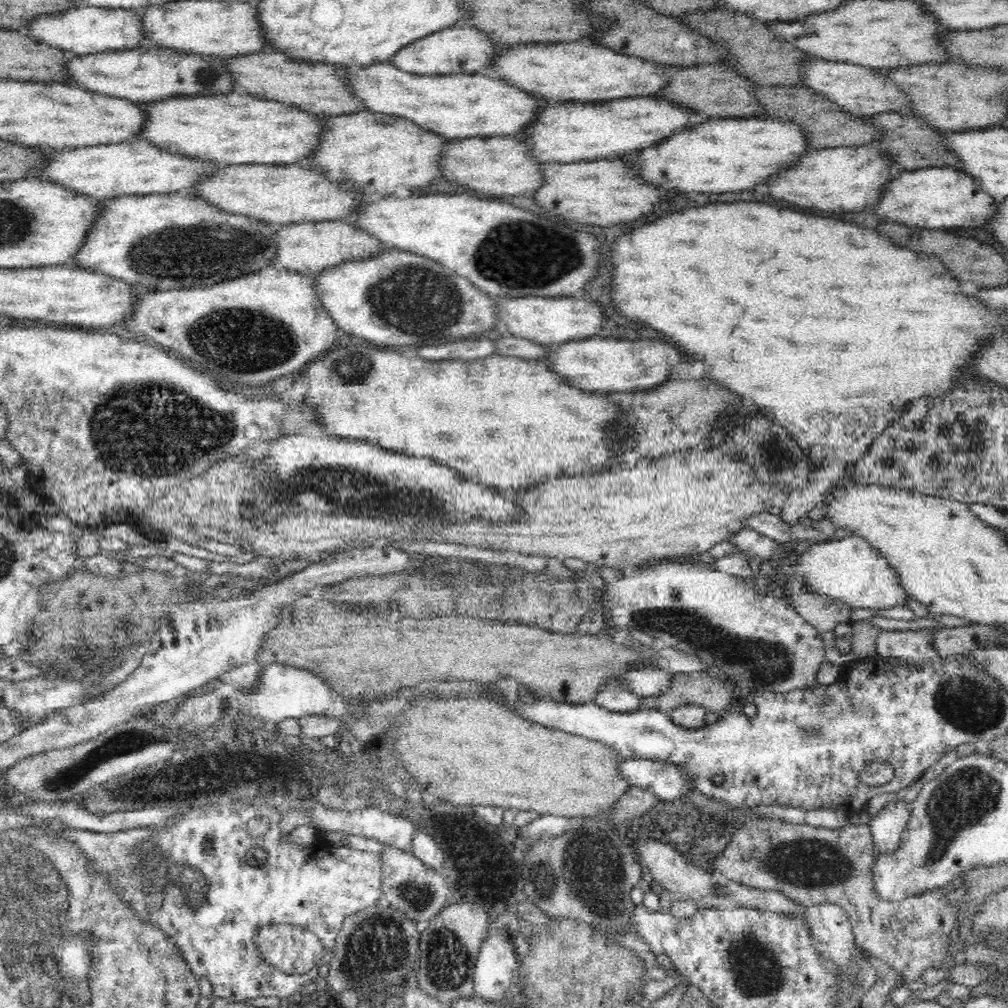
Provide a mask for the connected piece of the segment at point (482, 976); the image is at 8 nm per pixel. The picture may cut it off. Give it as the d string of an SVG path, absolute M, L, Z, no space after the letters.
M488 932L482 942L476 966L473 970L475 980L473 992L487 1002L496 1003L502 994L517 981L521 961L516 958L510 936L500 936L502 932Z

